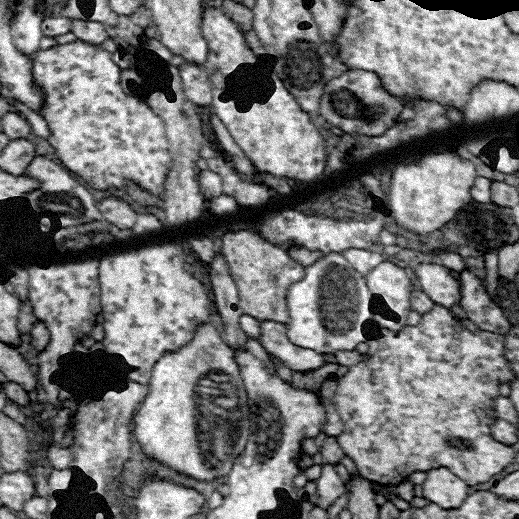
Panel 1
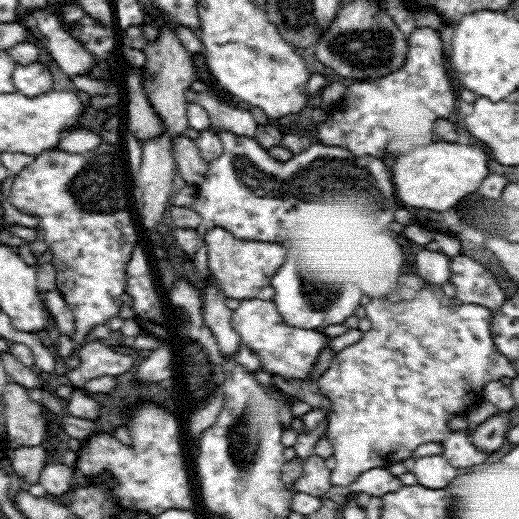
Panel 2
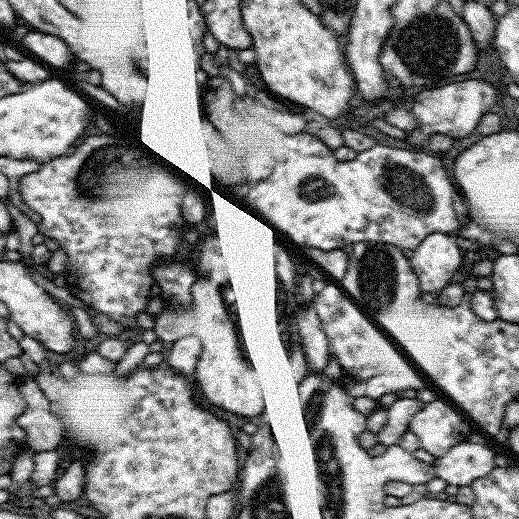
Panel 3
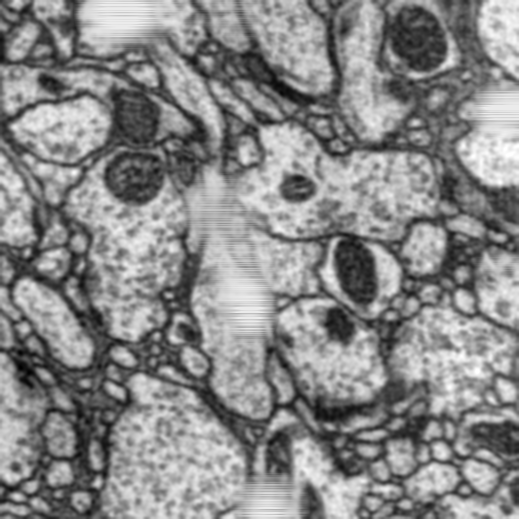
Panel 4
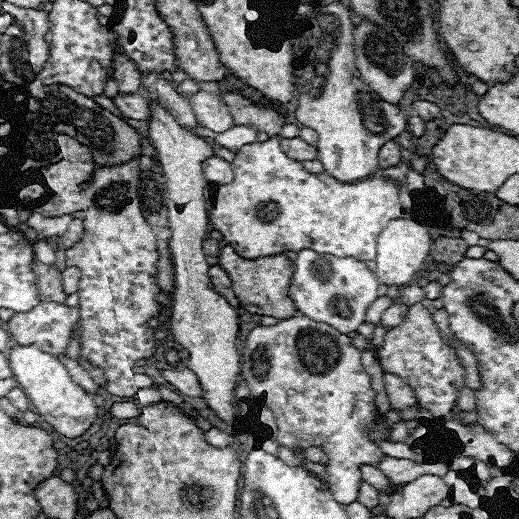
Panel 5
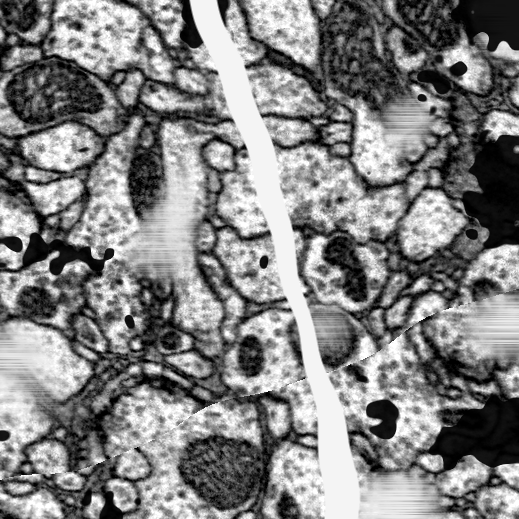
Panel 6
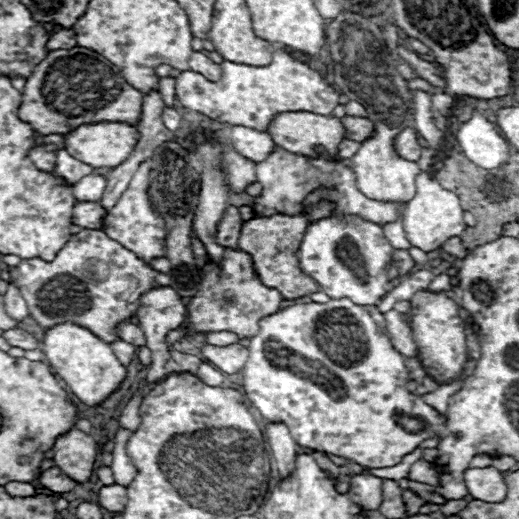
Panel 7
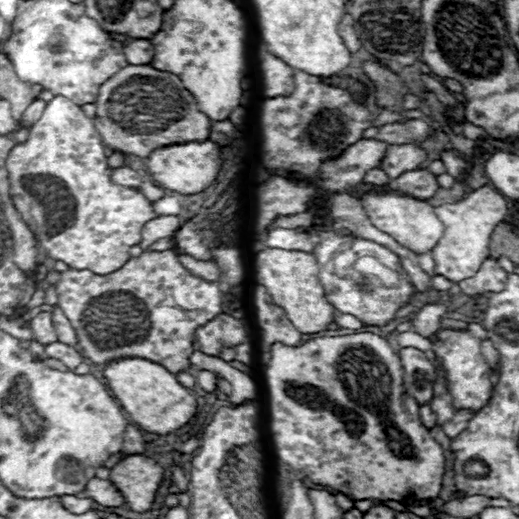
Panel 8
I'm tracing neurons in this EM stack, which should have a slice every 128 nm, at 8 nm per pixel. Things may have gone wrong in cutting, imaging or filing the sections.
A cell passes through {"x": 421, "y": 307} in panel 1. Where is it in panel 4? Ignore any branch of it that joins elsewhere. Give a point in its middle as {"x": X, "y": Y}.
{"x": 430, "y": 294}

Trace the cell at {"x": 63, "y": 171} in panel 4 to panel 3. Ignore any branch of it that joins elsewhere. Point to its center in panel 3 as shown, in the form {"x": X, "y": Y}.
{"x": 16, "y": 170}

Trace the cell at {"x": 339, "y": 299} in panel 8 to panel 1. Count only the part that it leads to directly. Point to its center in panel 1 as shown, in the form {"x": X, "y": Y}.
{"x": 331, "y": 312}

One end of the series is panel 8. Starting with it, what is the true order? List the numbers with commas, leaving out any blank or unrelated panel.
8, 7, 6, 5, 4, 3, 2, 1

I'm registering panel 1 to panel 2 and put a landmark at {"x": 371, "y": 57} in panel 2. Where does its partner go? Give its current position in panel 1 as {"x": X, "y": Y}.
{"x": 380, "y": 117}

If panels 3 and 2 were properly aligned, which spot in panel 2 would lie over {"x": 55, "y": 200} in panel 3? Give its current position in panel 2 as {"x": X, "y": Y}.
{"x": 59, "y": 195}

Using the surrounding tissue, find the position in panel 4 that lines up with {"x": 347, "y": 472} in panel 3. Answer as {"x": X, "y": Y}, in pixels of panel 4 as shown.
{"x": 323, "y": 488}

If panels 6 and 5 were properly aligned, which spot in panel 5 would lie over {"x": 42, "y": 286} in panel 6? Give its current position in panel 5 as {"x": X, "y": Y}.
{"x": 56, "y": 331}

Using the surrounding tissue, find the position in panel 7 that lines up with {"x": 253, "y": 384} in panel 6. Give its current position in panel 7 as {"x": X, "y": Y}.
{"x": 278, "y": 377}

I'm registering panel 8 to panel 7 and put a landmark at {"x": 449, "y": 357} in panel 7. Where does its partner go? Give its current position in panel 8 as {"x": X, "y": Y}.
{"x": 469, "y": 392}

